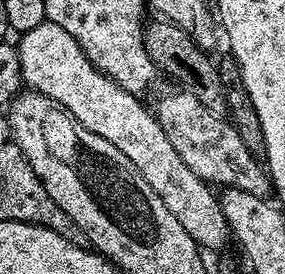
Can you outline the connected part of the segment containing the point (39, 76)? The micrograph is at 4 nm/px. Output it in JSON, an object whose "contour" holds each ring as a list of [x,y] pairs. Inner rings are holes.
{"contour":[[[42,23],[37,25],[37,29],[22,32],[20,39],[23,40],[17,43],[17,50],[22,82],[30,90],[38,91],[40,95],[52,99],[59,107],[64,107],[89,133],[97,133],[97,137],[105,137],[105,141],[117,145],[117,149],[121,149],[121,153],[125,153],[125,157],[129,157],[129,161],[133,161],[133,165],[139,170],[141,177],[145,177],[146,183],[153,188],[153,193],[157,193],[157,197],[161,197],[161,201],[165,201],[169,213],[173,213],[173,217],[177,217],[177,221],[181,221],[185,233],[189,233],[189,237],[193,237],[193,241],[198,243],[200,248],[207,250],[208,247],[209,250],[215,251],[214,253],[222,252],[226,248],[223,246],[226,245],[227,239],[229,243],[232,234],[231,226],[225,221],[225,213],[219,204],[219,195],[216,192],[211,192],[214,191],[212,184],[197,177],[197,173],[193,173],[193,169],[189,169],[189,165],[185,165],[185,161],[181,161],[177,149],[173,149],[169,137],[165,137],[165,129],[161,129],[161,125],[149,110],[148,104],[146,107],[140,96],[129,94],[128,91],[116,85],[110,77],[102,75],[89,61],[89,57],[85,57],[81,45],[77,45],[77,41],[73,41],[73,37],[69,37],[69,33],[65,33],[65,29],[61,29],[61,25]]]}

